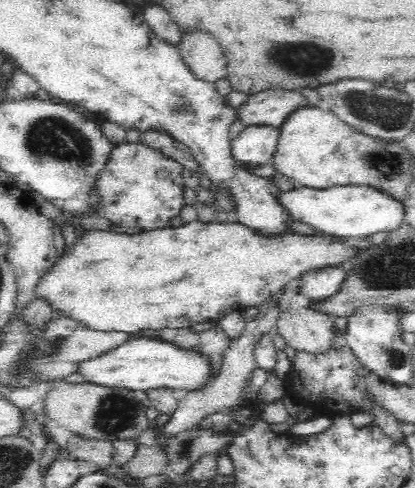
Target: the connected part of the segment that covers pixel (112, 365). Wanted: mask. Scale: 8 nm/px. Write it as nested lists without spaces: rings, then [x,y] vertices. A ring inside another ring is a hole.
[[[134,335],[118,347],[108,348],[97,356],[90,356],[77,363],[75,372],[84,377],[84,381],[102,387],[116,387],[130,391],[145,391],[158,388],[189,389],[198,391],[209,379],[207,359],[198,353],[182,351],[173,343],[159,339]]]

